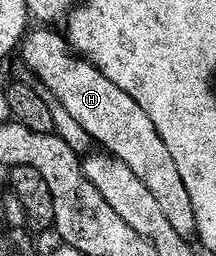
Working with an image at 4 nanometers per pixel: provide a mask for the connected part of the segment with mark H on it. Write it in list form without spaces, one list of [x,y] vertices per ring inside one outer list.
[[[52,28],[36,29],[40,30],[33,29],[22,42],[24,62],[36,73],[35,81],[58,104],[62,104],[62,108],[66,108],[66,112],[70,112],[70,116],[74,116],[74,120],[78,120],[78,124],[82,124],[82,128],[86,128],[86,132],[97,147],[103,148],[112,157],[122,160],[122,164],[126,164],[126,168],[130,168],[130,172],[134,172],[134,176],[138,176],[138,180],[142,180],[142,184],[146,184],[146,188],[150,188],[154,200],[161,206],[162,213],[166,215],[166,220],[170,220],[170,224],[173,226],[174,232],[178,232],[178,236],[189,240],[195,239],[196,217],[194,216],[194,204],[190,201],[190,192],[186,192],[182,172],[178,172],[178,164],[174,164],[174,156],[170,156],[170,148],[166,148],[166,140],[162,140],[162,136],[158,136],[158,128],[154,128],[154,120],[150,120],[150,116],[146,116],[146,112],[142,112],[140,105],[130,96],[126,96],[126,92],[122,92],[122,88],[118,88],[118,84],[114,84],[114,80],[106,80],[106,76],[102,76],[102,72],[97,66],[91,66],[87,60],[75,53],[68,45],[67,37],[63,33],[55,34],[52,31],[55,29]]]

